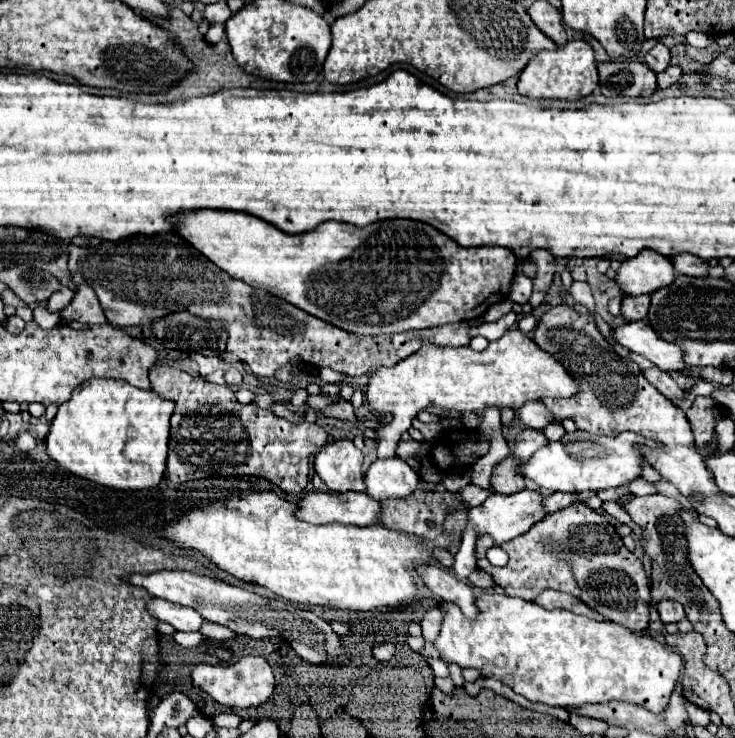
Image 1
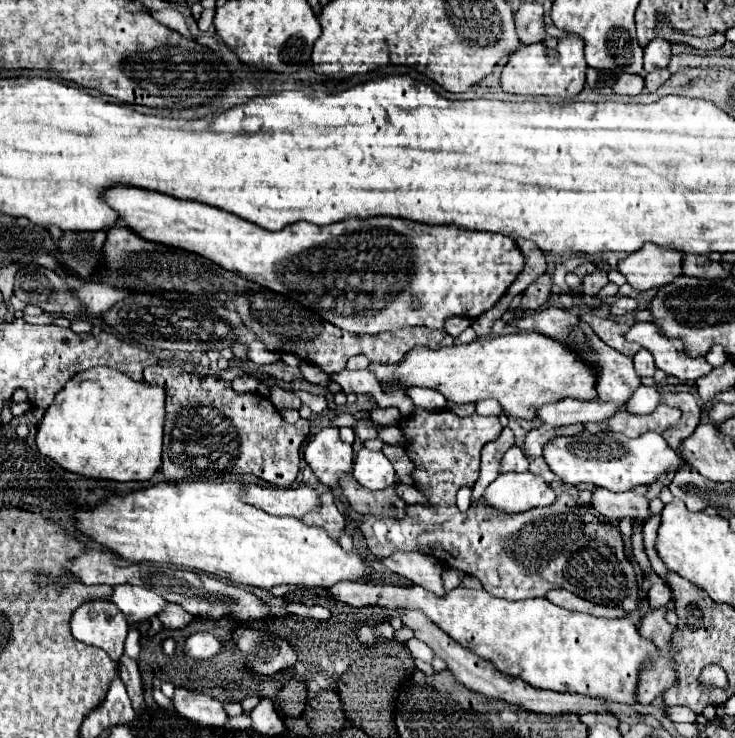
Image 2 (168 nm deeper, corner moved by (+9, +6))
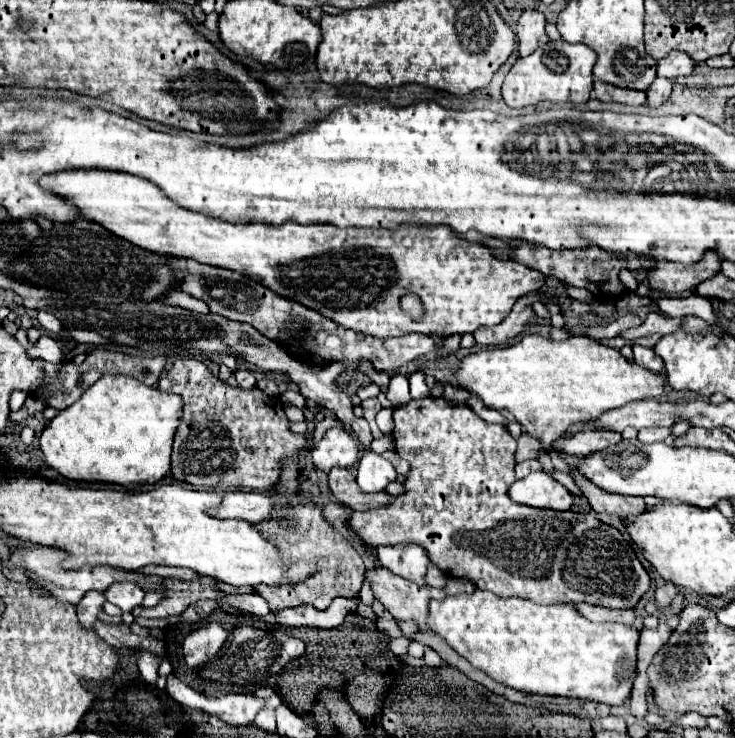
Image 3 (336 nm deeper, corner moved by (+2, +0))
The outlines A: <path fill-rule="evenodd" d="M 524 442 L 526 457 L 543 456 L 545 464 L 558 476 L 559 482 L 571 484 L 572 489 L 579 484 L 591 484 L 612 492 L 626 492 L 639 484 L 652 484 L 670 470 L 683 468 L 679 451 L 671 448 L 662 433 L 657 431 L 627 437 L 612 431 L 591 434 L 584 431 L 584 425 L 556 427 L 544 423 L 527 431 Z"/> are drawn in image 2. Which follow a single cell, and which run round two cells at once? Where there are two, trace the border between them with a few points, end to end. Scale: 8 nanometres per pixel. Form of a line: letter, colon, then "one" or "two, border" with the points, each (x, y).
A: two, border (583, 431), (552, 437), (542, 446), (542, 455)

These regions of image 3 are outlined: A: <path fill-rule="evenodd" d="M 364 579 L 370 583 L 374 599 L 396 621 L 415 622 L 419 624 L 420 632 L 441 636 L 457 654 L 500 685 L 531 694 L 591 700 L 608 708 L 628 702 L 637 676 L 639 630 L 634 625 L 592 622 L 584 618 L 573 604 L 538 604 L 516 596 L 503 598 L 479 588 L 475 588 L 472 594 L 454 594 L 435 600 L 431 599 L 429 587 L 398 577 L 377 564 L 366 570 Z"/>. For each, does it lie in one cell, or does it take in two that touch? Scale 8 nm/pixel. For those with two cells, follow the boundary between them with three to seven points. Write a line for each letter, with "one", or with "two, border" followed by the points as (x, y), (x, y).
A: two, border (430, 598), (426, 624), (432, 632)

